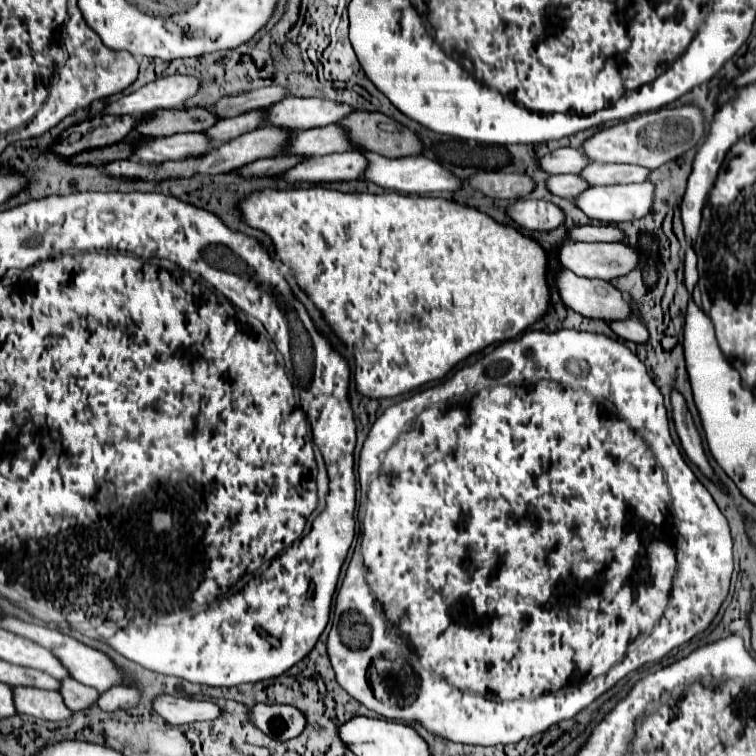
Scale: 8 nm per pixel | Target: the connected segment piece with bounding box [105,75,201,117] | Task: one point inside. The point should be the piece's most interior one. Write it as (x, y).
(171, 92)

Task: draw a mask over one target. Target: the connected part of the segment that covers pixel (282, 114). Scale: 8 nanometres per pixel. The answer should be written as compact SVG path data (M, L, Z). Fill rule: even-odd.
M293 95L271 105L269 109L271 109L269 125L291 125L291 129L299 131L339 123L351 113L355 113L355 107L347 103L329 99L305 99Z

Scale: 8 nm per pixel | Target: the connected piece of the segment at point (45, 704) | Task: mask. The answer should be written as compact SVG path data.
M13 687L13 691L19 713L47 721L63 721L73 715L73 711L65 705L59 691L31 689L31 687Z

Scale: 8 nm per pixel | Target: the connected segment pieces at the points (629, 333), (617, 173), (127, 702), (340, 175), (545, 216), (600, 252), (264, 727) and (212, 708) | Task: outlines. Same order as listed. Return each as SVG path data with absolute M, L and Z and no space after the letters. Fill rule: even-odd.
M631 317L631 319L627 319L627 321L613 321L613 323L609 323L609 327L611 327L619 337L623 337L623 339L627 339L627 341L633 341L633 343L647 343L647 341L649 341L649 331L647 331L647 327L645 327L641 321L637 321L635 317Z
M591 163L583 169L581 177L591 185L613 185L613 183L641 183L649 177L651 169L641 165L617 165L617 163Z
M115 687L101 693L97 705L103 711L117 711L117 709L137 707L139 701L141 701L141 693L135 687Z
M359 151L333 153L323 157L309 157L295 165L283 177L287 181L309 181L309 183L331 183L331 181L353 181L363 177L367 159Z
M537 199L517 201L507 213L527 231L553 231L565 221L565 213L555 203Z
M567 241L559 249L559 261L565 269L581 277L617 279L629 275L641 263L637 247L623 243L581 243Z
M257 703L251 709L251 721L269 737L277 741L287 741L303 733L307 719L305 715L291 705L263 705Z
M159 695L155 699L153 707L171 725L217 719L223 713L221 707L211 703L211 701L197 701L197 699L171 697L171 695Z

